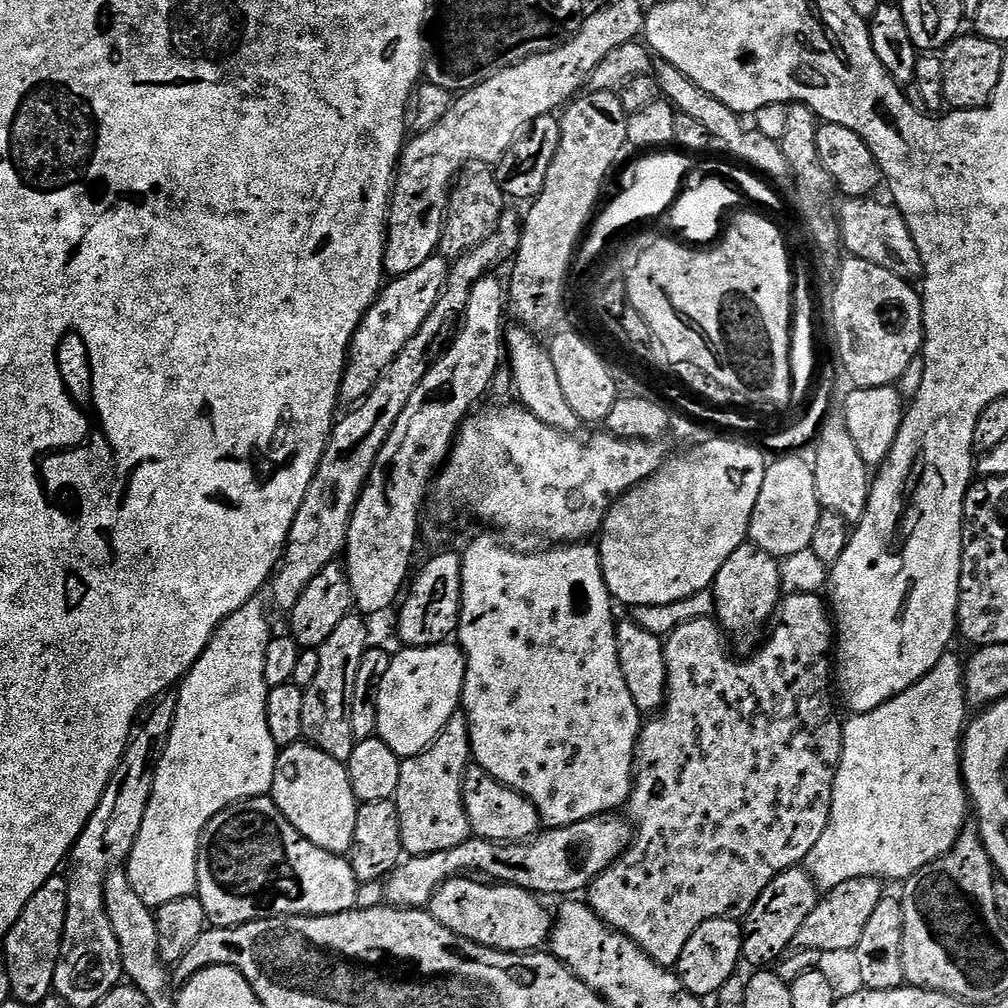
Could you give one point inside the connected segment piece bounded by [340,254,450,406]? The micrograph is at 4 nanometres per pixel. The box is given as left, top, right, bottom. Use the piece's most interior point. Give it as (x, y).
(402, 307)

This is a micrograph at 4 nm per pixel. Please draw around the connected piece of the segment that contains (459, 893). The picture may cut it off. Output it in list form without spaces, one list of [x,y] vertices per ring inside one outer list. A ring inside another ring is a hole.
[[[457,878],[447,880],[437,888],[436,893],[432,895],[430,911],[439,924],[446,926],[446,930],[475,944],[496,948],[499,952],[535,952],[545,947],[544,939],[547,941],[550,936],[548,912],[539,903],[543,904],[533,893],[515,888],[513,884],[481,882],[476,878]]]

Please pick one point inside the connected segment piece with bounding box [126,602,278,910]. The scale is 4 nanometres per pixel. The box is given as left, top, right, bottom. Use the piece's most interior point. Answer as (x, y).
(219, 751)

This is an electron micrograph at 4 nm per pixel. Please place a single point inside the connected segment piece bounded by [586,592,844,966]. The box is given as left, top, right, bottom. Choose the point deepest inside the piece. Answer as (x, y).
(734, 776)

